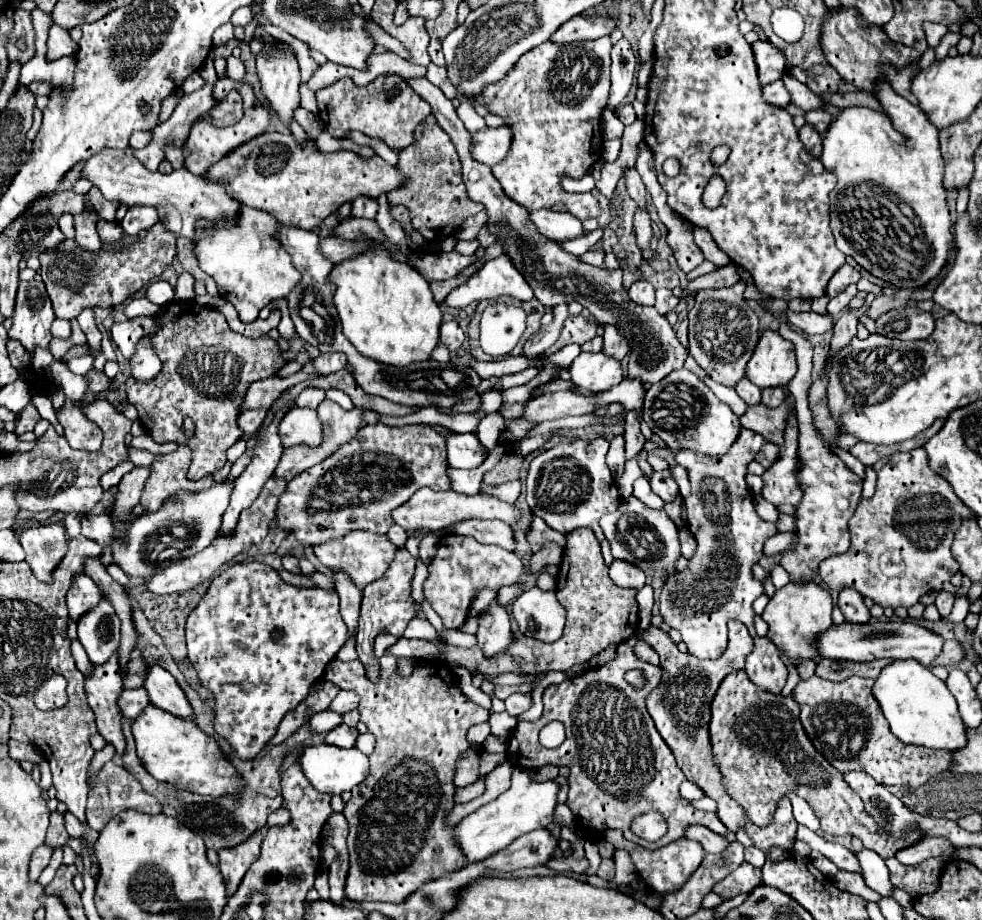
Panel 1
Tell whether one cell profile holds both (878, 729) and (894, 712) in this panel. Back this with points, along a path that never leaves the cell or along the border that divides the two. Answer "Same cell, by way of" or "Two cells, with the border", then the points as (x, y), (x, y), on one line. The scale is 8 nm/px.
Two cells, with the border (875, 680), (873, 695), (879, 702), (879, 705), (881, 705), (882, 714), (885, 716), (886, 722), (889, 722), (893, 735), (907, 745), (917, 746)

